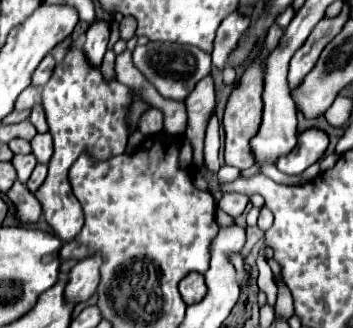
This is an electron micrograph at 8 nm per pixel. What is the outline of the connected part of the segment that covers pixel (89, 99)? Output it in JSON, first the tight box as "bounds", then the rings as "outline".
{"bounds":[36,48,130,242],"outline":[[[72,48],[64,60],[56,64],[52,78],[42,88],[42,106],[46,110],[50,134],[54,138],[54,154],[48,162],[46,182],[36,192],[36,198],[42,206],[44,220],[62,242],[76,238],[84,226],[82,206],[72,194],[68,170],[84,152],[98,156],[98,160],[108,160],[112,156],[124,154],[128,144],[128,128],[124,122],[128,102],[130,90],[126,90],[126,86],[118,80],[106,84],[102,80],[102,72],[98,68],[92,68],[78,48]]]}

